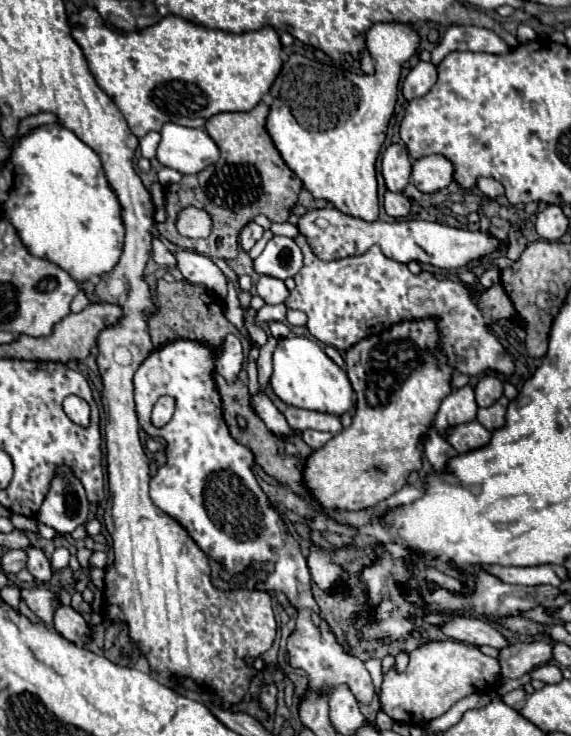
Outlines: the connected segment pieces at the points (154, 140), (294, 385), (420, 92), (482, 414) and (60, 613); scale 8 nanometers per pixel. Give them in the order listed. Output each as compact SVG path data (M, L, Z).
M152 132L152 134L146 134L144 138L140 138L140 152L142 152L142 156L148 158L148 160L154 160L158 144L160 144L160 134L158 132Z
M306 336L280 338L274 350L274 372L270 378L274 394L288 406L342 416L352 408L352 386L342 368L338 368L322 350L322 346Z
M420 60L404 80L404 86L402 86L404 98L412 100L418 96L424 96L426 92L430 92L436 78L438 78L438 68L432 62Z
M504 395L498 400L498 402L494 402L492 406L488 406L488 408L478 408L478 416L476 416L476 420L486 428L486 430L496 430L496 428L500 428L502 424L504 424L504 414L506 414L506 408L510 400Z
M58 602L54 610L54 628L60 636L76 644L84 644L90 636L90 628L86 620L72 606L66 606L62 602Z

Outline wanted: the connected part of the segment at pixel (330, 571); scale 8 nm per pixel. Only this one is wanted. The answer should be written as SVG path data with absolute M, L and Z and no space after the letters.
M314 548L310 552L310 556L308 556L308 568L310 568L312 580L322 590L328 590L336 582L336 578L344 578L342 568L336 566L336 564L332 564L330 558L324 552L320 552L318 548Z

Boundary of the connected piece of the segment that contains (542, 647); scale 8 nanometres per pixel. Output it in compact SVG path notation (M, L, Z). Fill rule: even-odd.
M546 640L516 642L500 650L500 666L504 678L520 678L530 670L548 664L554 658L552 644Z

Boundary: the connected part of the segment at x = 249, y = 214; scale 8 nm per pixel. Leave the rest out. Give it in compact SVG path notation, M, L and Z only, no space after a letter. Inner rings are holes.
M260 102L248 112L224 112L216 114L206 122L206 132L220 148L220 160L214 166L208 166L204 172L182 176L178 184L168 186L168 222L158 224L160 234L186 250L194 250L208 256L218 256L224 260L236 258L238 254L238 234L240 230L256 216L264 214L274 222L286 222L290 210L294 208L298 194L302 190L302 180L286 166L280 152L276 150L268 130L266 118L270 114L268 104ZM182 208L202 208L210 214L212 232L204 238L186 238L178 232L176 220ZM216 238L220 238L220 248L216 248Z

